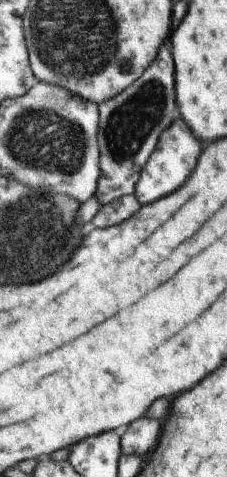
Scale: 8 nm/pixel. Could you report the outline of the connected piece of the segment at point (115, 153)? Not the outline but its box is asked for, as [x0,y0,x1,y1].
[95,42,177,205]

